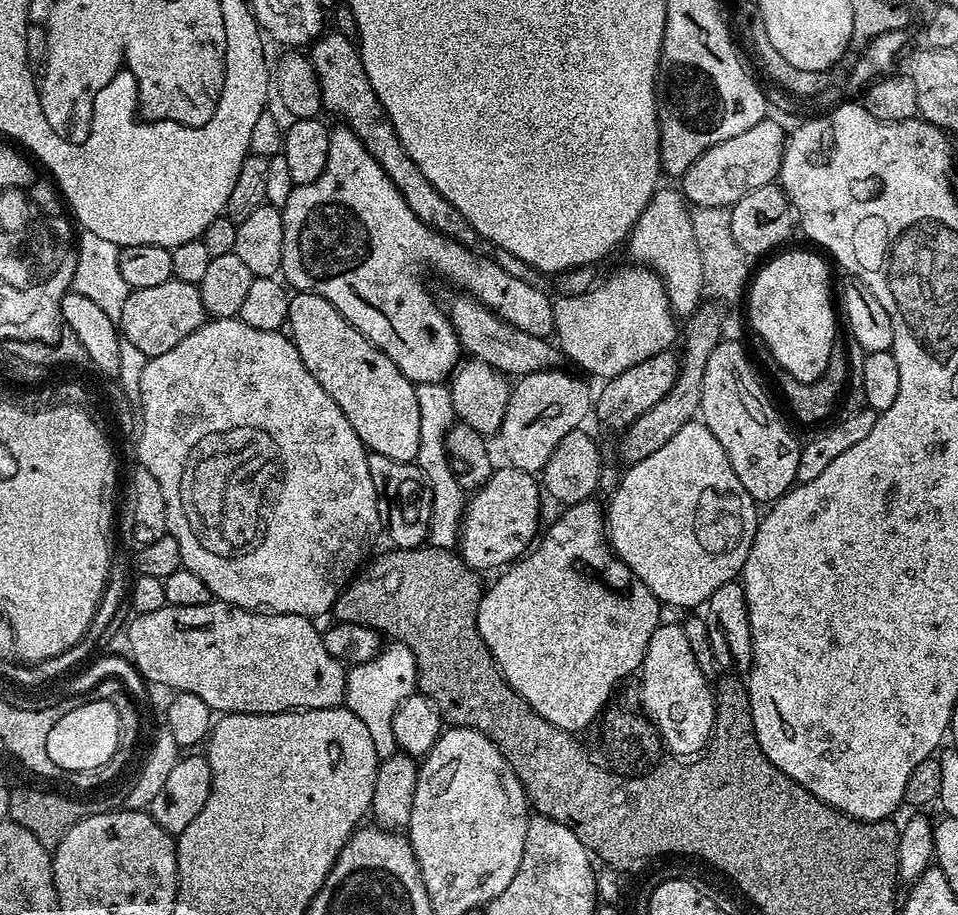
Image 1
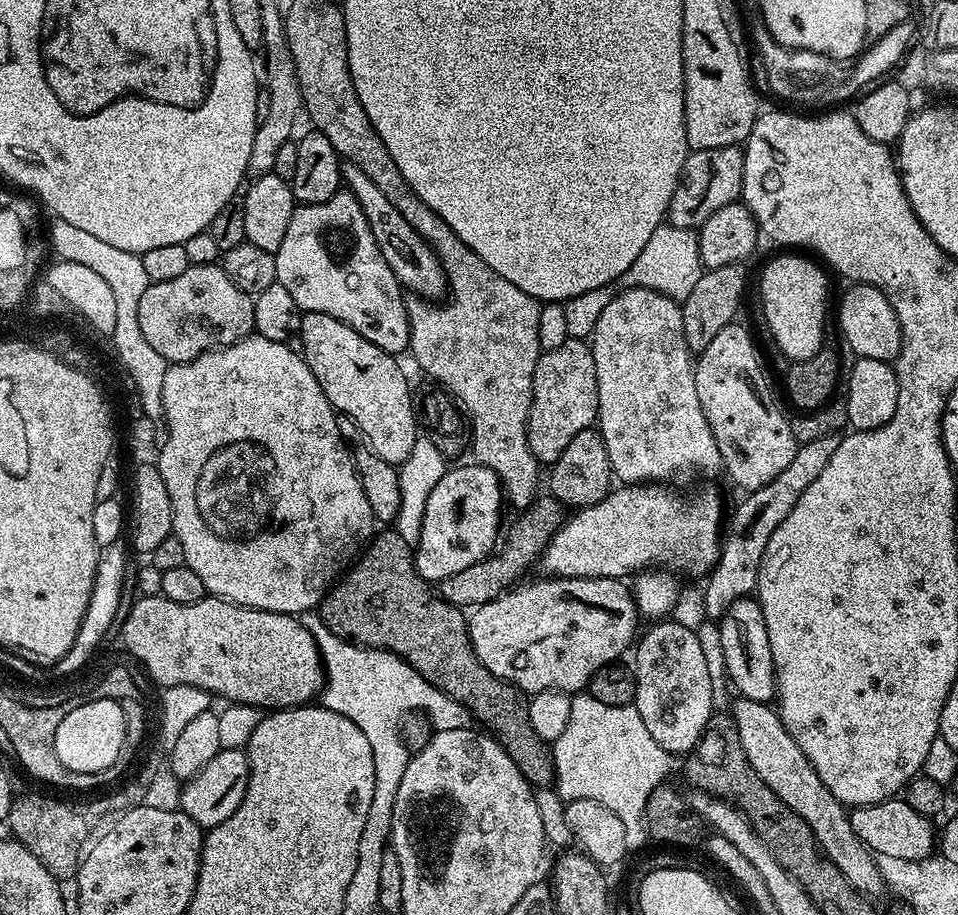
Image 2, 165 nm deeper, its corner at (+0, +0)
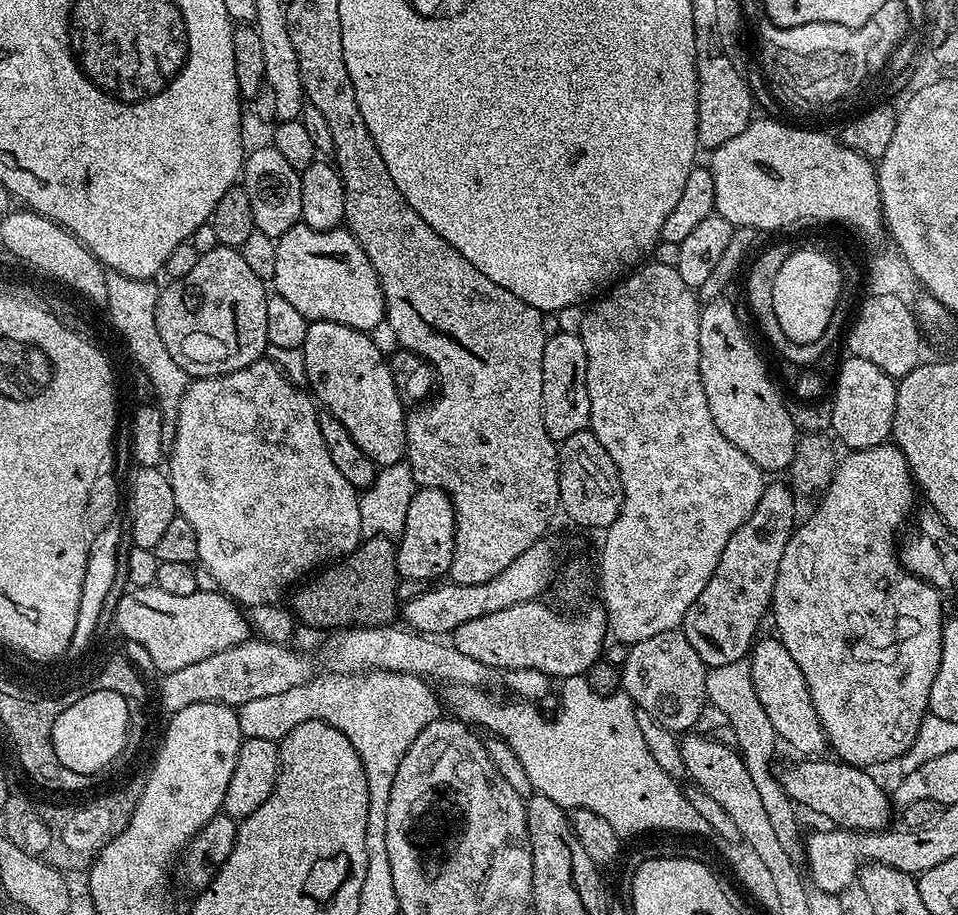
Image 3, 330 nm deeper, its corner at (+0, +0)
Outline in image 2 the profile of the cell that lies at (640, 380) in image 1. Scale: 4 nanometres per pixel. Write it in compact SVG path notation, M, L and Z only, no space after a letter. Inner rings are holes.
M551 494L539 495L519 513L520 518L513 524L500 554L492 554L479 560L465 570L458 571L439 581L438 591L444 600L461 609L477 608L488 601L496 600L501 592L507 591L535 559L543 555L545 546L566 519L566 506Z

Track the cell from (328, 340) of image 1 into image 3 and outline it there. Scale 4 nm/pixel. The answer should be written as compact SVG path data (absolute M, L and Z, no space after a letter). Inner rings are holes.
M311 321L303 346L307 387L326 411L342 422L361 450L380 468L388 468L406 456L406 405L394 386L391 363L372 338L338 322Z

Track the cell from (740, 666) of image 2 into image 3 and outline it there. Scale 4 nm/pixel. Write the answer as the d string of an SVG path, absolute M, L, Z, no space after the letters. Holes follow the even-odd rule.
M761 635L753 643L747 657L750 666L750 678L754 682L754 690L758 694L758 702L762 710L766 710L766 718L770 718L770 726L774 726L777 737L784 740L800 752L801 757L816 758L826 748L824 727L814 710L814 702L810 698L810 690L806 686L806 678L802 678L802 670L798 670L798 662L790 658L790 650L782 646L775 635Z

